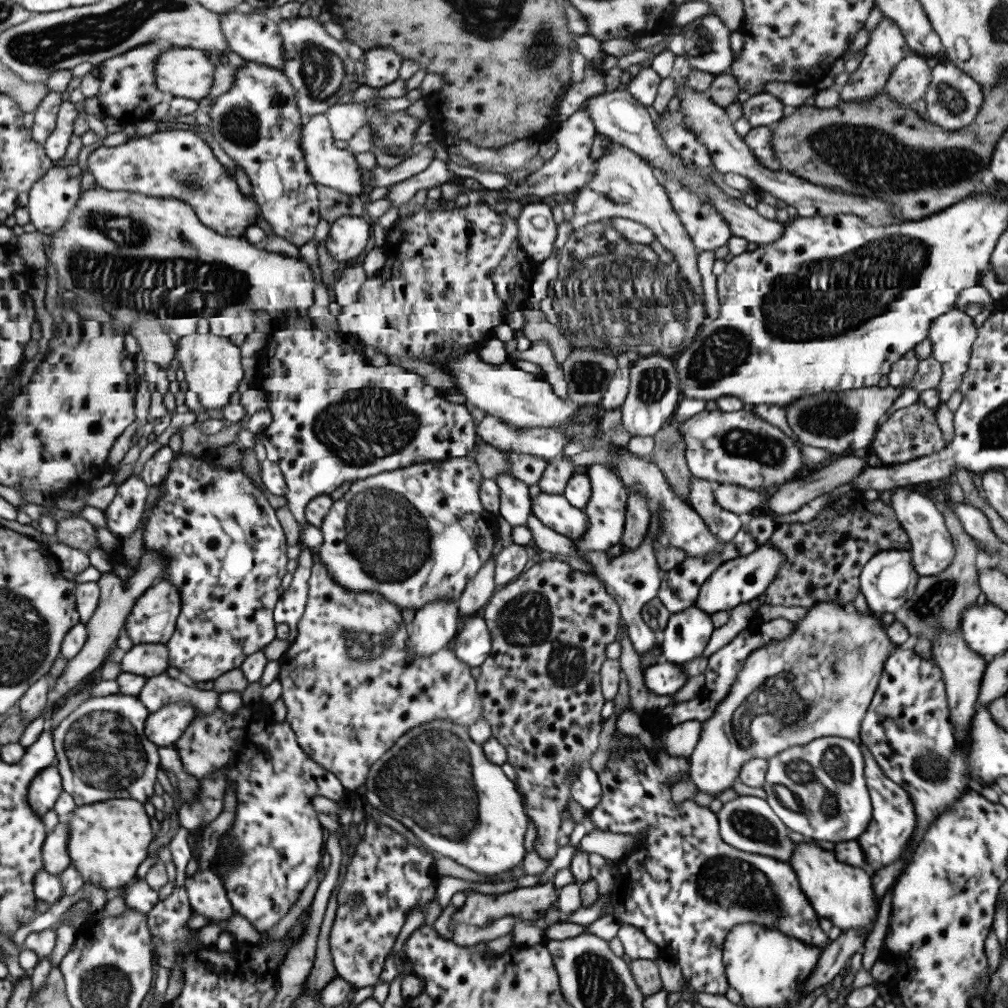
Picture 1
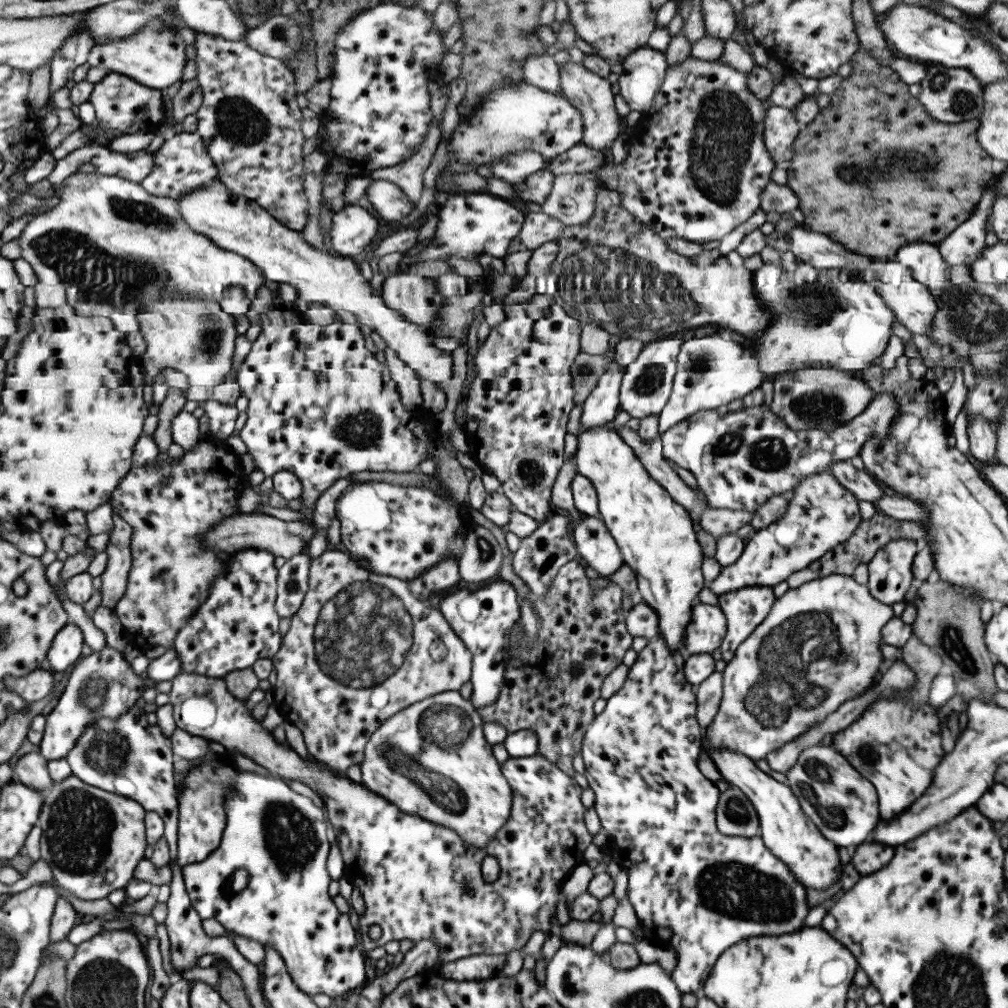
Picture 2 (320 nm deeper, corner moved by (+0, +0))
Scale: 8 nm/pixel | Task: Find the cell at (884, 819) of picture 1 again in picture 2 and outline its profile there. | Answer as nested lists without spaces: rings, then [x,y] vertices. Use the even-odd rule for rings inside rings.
[[[909,687],[881,691],[849,726],[832,734],[830,743],[833,750],[874,786],[879,818],[883,822],[892,821],[909,810],[909,806],[928,788],[933,769],[944,755],[939,738],[940,722],[947,721],[950,712],[958,715],[966,710],[959,695],[954,694],[936,711],[925,703],[907,698],[909,691]]]

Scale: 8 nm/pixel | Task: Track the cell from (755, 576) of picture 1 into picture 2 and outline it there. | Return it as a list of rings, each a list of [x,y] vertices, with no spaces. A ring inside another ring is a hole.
[[[828,472],[811,474],[802,478],[789,492],[788,507],[781,518],[747,538],[739,558],[729,566],[721,566],[719,575],[708,584],[708,588],[717,596],[750,586],[773,587],[783,582],[790,574],[805,568],[810,562],[817,561],[832,547],[845,542],[860,521],[857,499],[844,486],[841,486],[833,475]]]

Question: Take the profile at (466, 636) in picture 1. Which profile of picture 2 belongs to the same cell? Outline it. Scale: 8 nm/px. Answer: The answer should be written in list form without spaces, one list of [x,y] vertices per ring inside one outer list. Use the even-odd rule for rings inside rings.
[[[500,578],[485,586],[469,587],[441,595],[438,611],[471,653],[469,682],[472,691],[469,701],[475,709],[491,704],[499,694],[509,633],[512,633],[512,627],[519,620],[518,602],[513,586]]]

